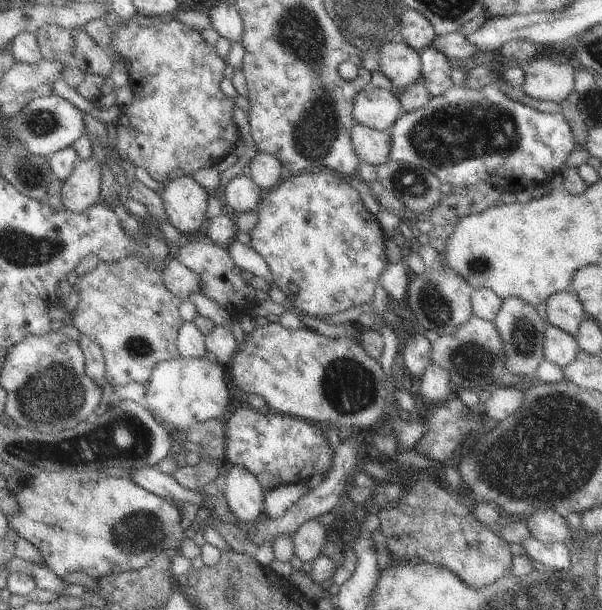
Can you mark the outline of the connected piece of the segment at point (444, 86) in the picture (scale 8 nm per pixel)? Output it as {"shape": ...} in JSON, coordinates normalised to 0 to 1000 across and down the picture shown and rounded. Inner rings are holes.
{"shape":[[[711,75],[699,82],[699,123],[704,126],[714,161],[741,154],[754,139],[746,95],[734,84]]]}

